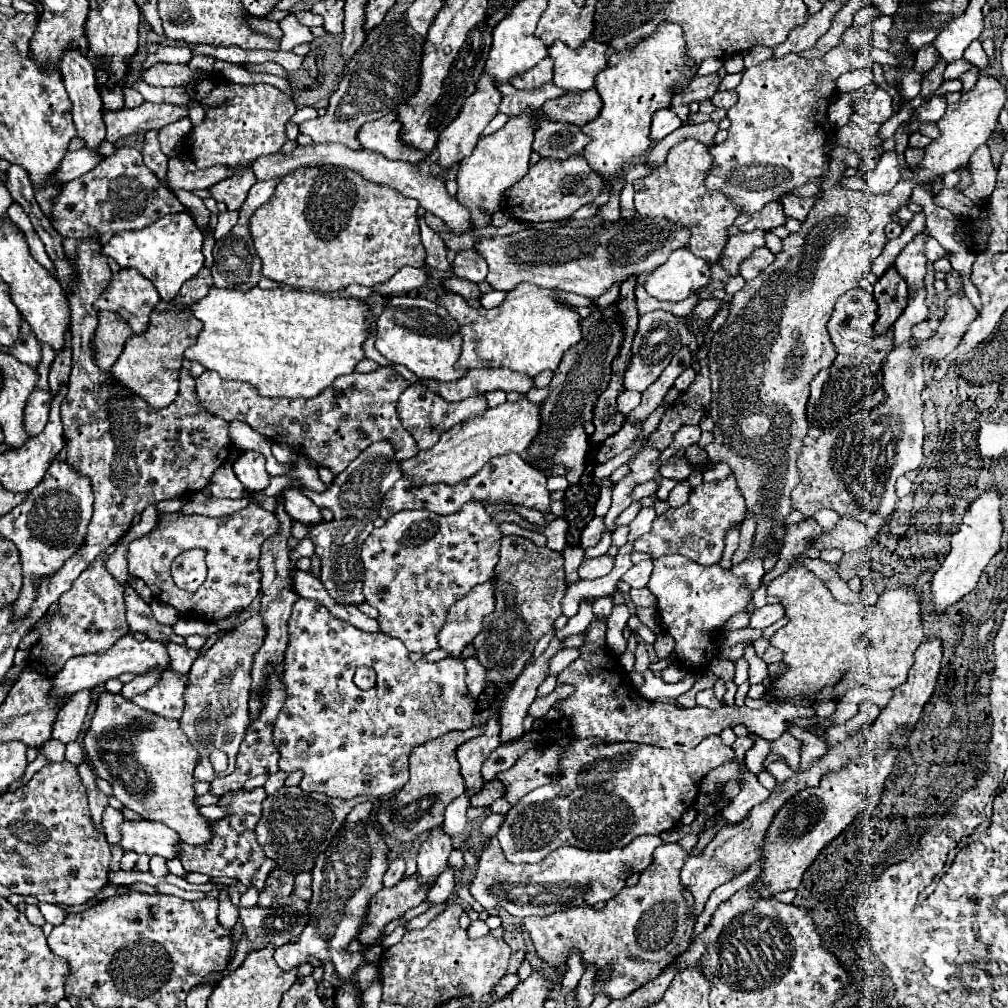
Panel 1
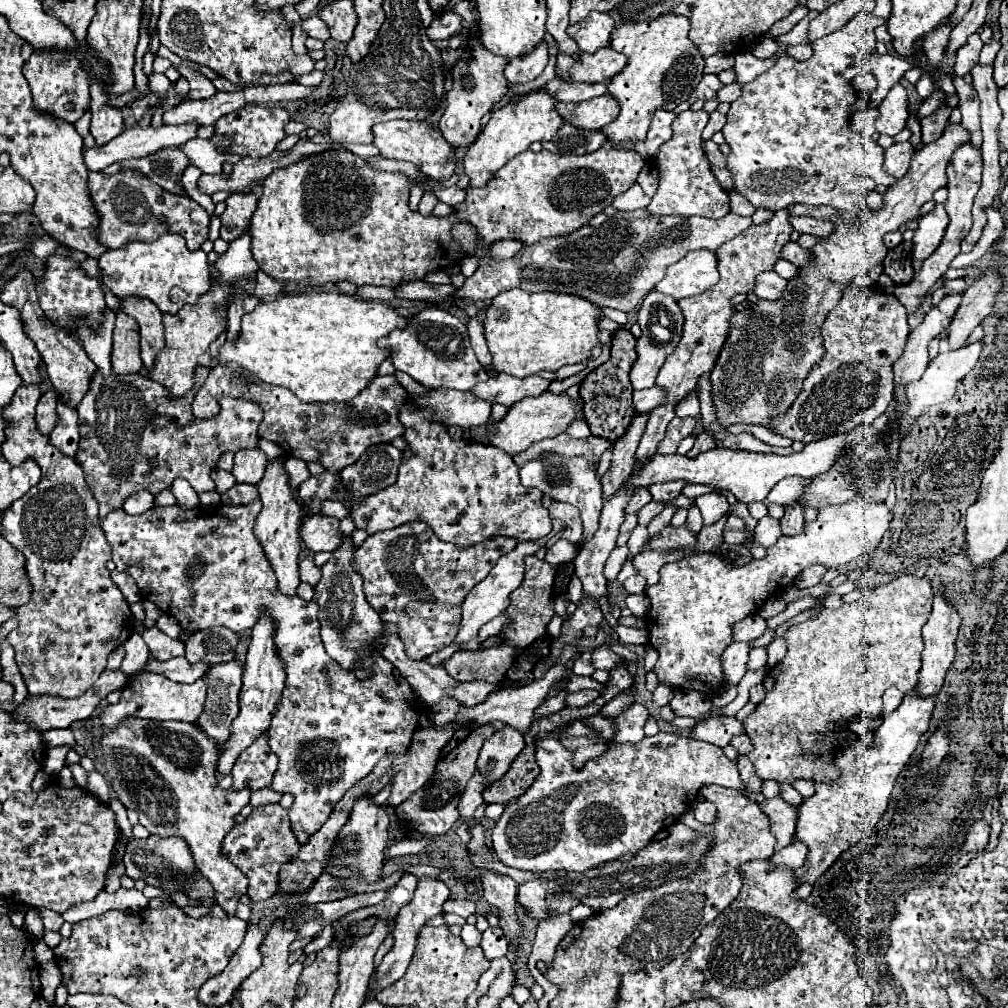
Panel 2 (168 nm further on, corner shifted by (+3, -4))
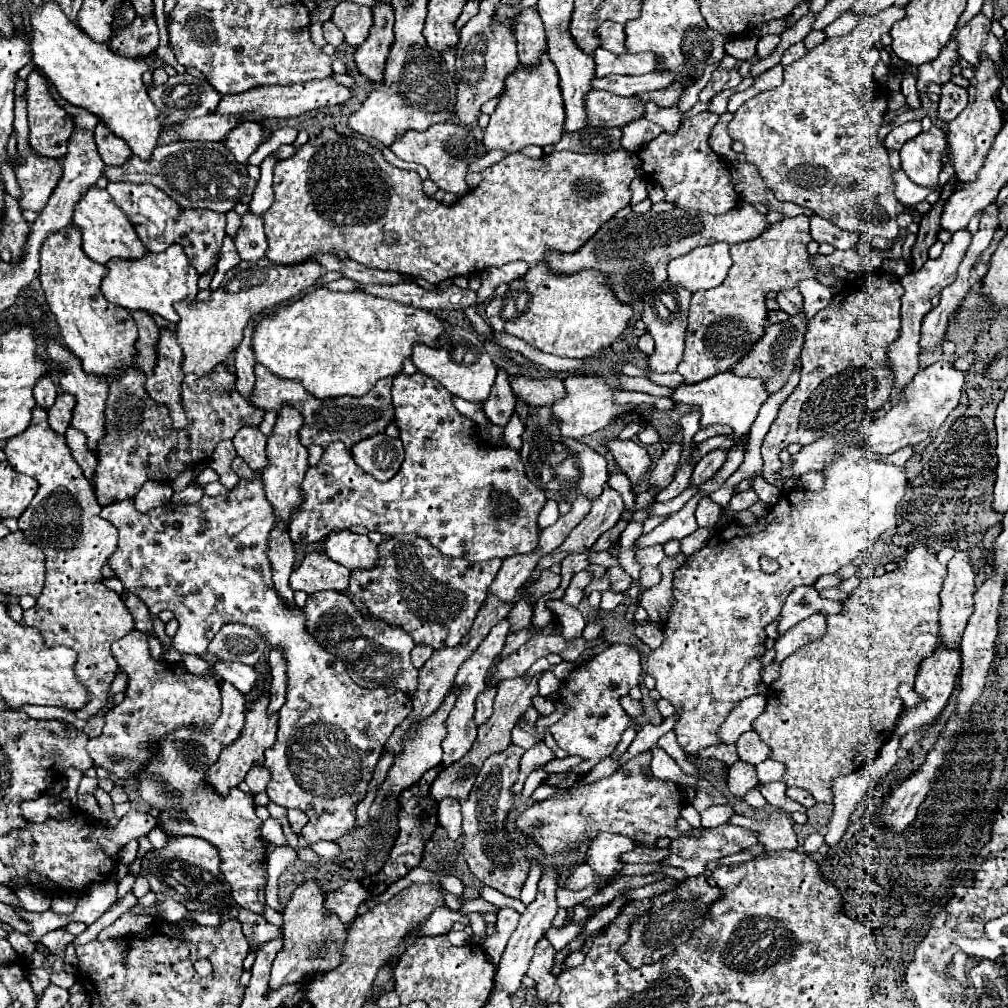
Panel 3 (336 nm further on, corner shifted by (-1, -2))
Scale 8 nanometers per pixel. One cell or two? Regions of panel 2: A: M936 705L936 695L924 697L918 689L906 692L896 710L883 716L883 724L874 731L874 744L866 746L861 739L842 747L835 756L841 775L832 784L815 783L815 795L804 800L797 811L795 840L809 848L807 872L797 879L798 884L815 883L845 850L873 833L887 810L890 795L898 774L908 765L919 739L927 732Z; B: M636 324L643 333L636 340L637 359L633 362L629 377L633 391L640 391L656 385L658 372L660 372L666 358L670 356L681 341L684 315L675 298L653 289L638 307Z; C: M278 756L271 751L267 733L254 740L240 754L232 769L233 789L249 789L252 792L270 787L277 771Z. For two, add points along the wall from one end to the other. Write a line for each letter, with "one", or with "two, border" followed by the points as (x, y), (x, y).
A: one
B: one
C: one

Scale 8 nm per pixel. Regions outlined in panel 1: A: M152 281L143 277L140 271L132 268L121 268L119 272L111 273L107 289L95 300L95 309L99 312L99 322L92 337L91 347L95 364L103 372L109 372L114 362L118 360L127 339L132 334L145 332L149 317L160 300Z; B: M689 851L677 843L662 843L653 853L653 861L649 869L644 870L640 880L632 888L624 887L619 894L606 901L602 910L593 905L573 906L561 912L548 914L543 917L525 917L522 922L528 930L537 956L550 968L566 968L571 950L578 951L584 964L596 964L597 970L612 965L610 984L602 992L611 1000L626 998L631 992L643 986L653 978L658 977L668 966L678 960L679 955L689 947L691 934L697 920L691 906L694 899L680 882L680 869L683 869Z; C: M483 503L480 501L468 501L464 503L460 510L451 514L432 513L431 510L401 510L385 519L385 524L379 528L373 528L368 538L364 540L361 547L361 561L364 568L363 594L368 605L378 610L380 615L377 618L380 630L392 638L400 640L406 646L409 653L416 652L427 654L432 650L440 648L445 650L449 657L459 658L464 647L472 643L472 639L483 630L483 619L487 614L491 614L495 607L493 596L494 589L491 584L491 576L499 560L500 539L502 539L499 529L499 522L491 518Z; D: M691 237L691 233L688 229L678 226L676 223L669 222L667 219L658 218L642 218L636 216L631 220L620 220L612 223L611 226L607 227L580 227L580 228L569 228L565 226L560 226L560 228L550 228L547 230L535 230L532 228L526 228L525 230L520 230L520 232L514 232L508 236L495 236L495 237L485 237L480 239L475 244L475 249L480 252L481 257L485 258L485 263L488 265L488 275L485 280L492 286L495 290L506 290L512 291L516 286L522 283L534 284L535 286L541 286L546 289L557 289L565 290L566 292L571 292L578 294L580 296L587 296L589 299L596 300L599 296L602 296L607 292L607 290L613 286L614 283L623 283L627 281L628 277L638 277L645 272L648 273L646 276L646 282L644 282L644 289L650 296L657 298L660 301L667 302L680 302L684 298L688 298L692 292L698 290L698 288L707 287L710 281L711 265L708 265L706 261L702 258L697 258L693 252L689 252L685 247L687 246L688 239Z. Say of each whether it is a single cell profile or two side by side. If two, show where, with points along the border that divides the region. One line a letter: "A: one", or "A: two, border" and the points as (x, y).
A: two, border (99, 313), (103, 309), (115, 312), (133, 332)
B: one
C: two, border (489, 580), (476, 585), (448, 609), (443, 624), (435, 635), (438, 647)
D: two, border (684, 247), (675, 249), (662, 264), (648, 273)

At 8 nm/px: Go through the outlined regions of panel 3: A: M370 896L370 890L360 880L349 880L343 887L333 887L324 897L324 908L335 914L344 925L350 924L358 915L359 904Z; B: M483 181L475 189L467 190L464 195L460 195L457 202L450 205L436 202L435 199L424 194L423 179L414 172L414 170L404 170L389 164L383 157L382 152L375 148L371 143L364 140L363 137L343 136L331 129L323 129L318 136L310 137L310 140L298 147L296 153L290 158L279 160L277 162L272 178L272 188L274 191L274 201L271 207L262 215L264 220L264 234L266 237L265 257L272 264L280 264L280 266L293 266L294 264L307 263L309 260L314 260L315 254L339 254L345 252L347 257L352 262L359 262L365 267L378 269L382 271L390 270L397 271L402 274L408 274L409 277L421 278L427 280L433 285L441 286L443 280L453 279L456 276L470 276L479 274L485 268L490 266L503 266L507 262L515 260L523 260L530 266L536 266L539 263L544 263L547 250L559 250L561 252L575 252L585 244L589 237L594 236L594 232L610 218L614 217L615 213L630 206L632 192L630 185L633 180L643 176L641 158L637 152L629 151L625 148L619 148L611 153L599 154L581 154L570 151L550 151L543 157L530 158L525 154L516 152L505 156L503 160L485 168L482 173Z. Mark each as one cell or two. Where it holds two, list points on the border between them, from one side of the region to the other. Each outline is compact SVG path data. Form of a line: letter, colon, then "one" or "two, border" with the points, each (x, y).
A: one
B: one

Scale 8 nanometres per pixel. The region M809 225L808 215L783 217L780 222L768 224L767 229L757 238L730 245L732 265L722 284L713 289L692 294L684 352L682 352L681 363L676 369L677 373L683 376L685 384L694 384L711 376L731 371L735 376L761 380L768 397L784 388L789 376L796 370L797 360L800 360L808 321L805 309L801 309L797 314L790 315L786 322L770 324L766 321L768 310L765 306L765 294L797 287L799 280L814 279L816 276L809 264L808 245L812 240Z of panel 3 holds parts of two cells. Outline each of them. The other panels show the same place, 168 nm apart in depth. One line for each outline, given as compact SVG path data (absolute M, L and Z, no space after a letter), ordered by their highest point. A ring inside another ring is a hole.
M808 215L783 217L780 222L768 224L761 235L746 242L730 245L729 253L732 265L729 273L719 286L692 294L688 325L685 333L684 352L682 360L677 365L677 373L683 376L685 384L694 384L706 380L711 376L730 371L741 357L749 352L754 342L761 338L764 324L766 324L767 307L765 306L767 292L777 292L782 289L797 287L801 279L814 279L814 269L809 264L809 241L812 236L809 230Z
M805 309L797 314L790 315L786 322L775 322L770 324L766 321L759 341L752 344L749 352L746 352L737 363L730 368L735 376L748 377L761 380L768 397L773 396L784 388L791 373L796 370L796 362L800 360L800 354L805 343L808 321Z

